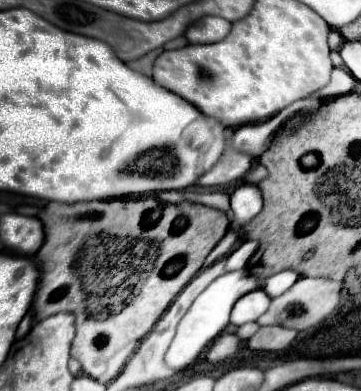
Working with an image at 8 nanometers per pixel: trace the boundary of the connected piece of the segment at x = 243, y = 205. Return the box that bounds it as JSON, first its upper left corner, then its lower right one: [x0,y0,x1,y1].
[231,185,263,227]

